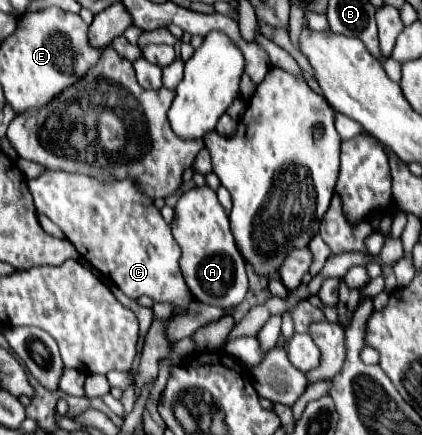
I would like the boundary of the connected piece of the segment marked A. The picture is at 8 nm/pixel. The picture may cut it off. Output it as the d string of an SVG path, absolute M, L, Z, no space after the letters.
M195 187L183 193L175 205L175 219L171 229L175 241L183 249L179 267L193 297L205 305L221 309L239 305L247 295L245 261L235 247L229 219L217 201L217 193L211 187Z

